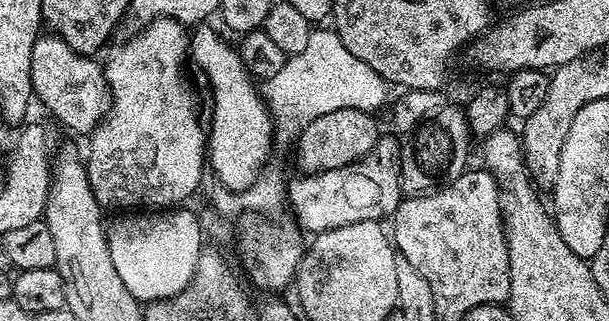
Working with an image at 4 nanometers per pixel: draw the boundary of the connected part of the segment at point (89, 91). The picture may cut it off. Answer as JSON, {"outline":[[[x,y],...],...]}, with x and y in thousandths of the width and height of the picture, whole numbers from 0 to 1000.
{"outline":[[[87,106],[64,109],[53,143],[49,252],[56,299],[108,396],[135,430],[146,427],[154,399],[181,346],[181,274],[174,265],[174,231],[159,184],[133,174]]]}

